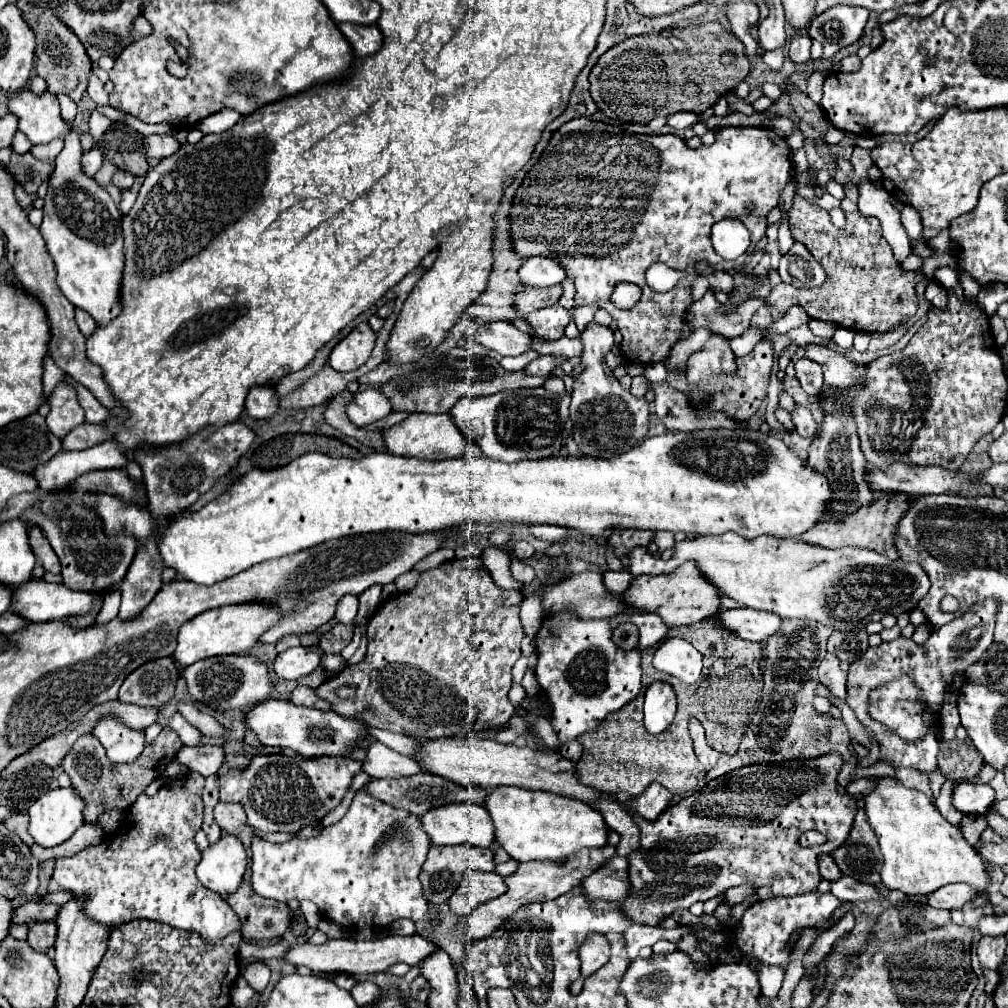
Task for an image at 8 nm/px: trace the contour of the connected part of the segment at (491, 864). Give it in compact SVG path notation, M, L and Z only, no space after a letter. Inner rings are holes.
M470 844L430 846L428 858L426 858L426 862L422 866L422 872L420 872L420 882L422 882L422 888L424 888L424 896L428 898L430 904L444 904L444 902L450 900L450 896L458 888L458 882L462 882L462 874L466 874L466 870L492 872L494 868L496 868L496 862L494 862L494 852L492 850L470 846ZM424 872L428 876L424 876Z

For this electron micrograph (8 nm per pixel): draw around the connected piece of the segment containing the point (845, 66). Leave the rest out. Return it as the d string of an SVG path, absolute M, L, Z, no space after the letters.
M850 54L838 62L838 70L842 72L852 72L852 70L856 72L860 66L862 66L862 60L858 58L858 54Z

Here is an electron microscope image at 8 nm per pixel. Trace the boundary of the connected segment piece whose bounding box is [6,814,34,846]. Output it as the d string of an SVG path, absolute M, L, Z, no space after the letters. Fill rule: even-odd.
M14 814L12 818L6 820L6 828L8 828L10 832L14 832L16 836L20 836L20 840L22 840L24 844L32 846L32 844L34 844L34 838L30 838L26 826L28 826L28 814Z

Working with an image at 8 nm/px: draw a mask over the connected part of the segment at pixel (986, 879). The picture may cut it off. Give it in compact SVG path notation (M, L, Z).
M884 776L878 778L876 790L864 794L862 798L866 804L868 822L878 836L884 856L884 868L880 872L884 886L902 890L908 896L926 896L946 884L964 882L978 890L978 896L970 902L970 906L980 908L990 904L988 888L992 878L984 860L980 858L978 850L964 840L962 832L940 814L926 794L908 790L896 778Z

